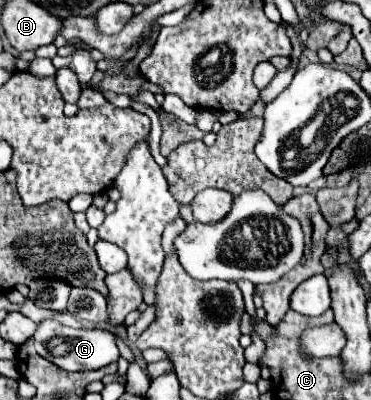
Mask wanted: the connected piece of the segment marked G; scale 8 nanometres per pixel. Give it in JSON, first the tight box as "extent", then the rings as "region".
{"extent":[34,320,120,372],"region":[[[44,320],[34,332],[34,338],[36,338],[36,352],[66,372],[100,370],[112,362],[118,362],[120,358],[116,336],[110,330],[102,328],[68,328],[56,320]]]}

